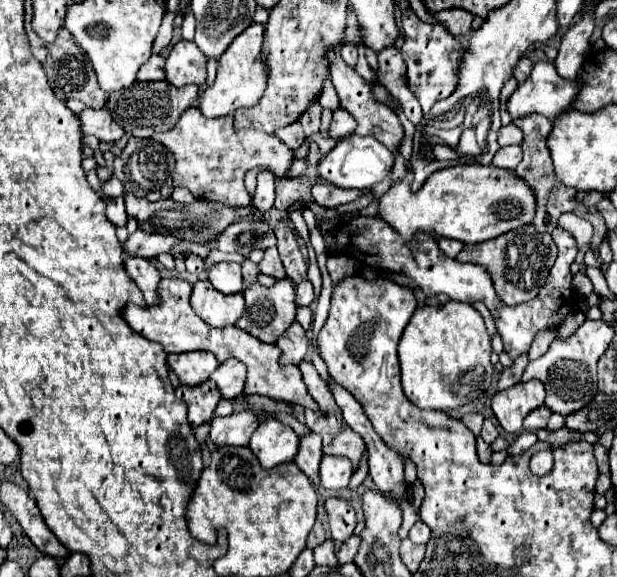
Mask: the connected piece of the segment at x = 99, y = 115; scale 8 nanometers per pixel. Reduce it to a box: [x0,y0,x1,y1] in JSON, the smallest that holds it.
[79,108,125,142]

